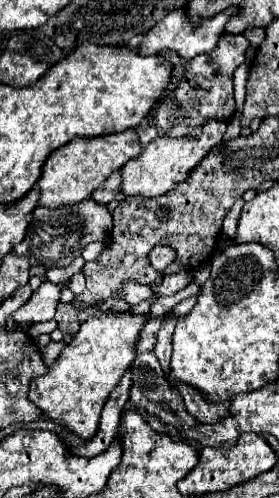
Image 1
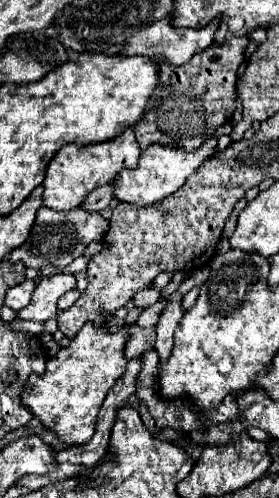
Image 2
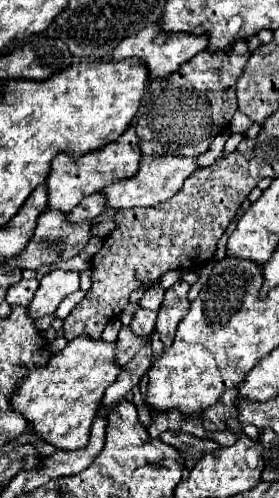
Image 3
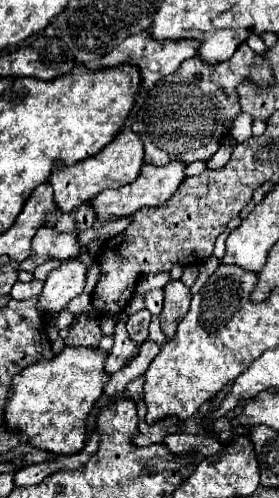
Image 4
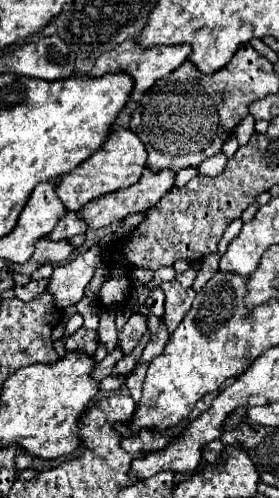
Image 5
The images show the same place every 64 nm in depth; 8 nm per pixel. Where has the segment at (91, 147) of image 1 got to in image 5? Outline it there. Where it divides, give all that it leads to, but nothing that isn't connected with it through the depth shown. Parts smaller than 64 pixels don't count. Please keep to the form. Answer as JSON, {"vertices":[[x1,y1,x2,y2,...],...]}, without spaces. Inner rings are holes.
{"vertices":[[120,128,120,130,112,132,106,138,106,142,88,160,84,160,78,168,74,168,68,174,62,174,56,180,56,194,68,210,78,212,90,200,96,200,104,194,110,194,110,192,136,184,142,176,142,170,146,168,146,160,148,160,146,148,140,142,140,138,132,130]]}

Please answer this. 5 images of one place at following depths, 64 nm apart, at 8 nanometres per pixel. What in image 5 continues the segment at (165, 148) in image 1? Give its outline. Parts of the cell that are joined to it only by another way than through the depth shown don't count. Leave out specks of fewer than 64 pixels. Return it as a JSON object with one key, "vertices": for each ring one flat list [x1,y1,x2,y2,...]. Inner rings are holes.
{"vertices":[[146,168,144,174,142,174,142,178,140,178,134,186,128,186,128,188,124,188,124,190,120,190,120,192,110,194,110,196,100,196,100,200,88,202,88,204,78,212,78,216,88,224,88,230,100,230,100,228,104,228,104,226,110,226,110,224,114,224,114,222,124,220,128,214,144,212,144,210,156,206,158,200,160,200,164,194,168,194,170,188,174,186,174,178,176,178,174,172,156,172,156,174,154,174,154,172,150,172,150,170]]}

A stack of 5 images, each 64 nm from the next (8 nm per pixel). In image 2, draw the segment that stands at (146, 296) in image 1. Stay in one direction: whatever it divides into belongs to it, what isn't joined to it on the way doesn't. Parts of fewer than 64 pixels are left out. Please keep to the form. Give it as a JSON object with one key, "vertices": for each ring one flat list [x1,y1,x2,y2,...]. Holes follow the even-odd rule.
{"vertices":[[148,286,148,288,144,288,144,290,140,290,140,292,136,292,134,294,134,304,138,306,138,308,148,308,148,306,152,306,154,302,158,302,162,296,160,296,160,288,156,288,156,286]]}

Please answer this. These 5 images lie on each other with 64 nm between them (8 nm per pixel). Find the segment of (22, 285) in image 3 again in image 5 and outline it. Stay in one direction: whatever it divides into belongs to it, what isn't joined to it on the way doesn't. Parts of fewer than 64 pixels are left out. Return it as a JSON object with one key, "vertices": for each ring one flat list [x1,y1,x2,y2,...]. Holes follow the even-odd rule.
{"vertices":[[42,278,42,280,36,280,36,282,28,282,26,286,16,286,14,292,16,292,16,298,20,298,24,302,30,302,36,296,44,294,46,288,48,288,48,278]]}

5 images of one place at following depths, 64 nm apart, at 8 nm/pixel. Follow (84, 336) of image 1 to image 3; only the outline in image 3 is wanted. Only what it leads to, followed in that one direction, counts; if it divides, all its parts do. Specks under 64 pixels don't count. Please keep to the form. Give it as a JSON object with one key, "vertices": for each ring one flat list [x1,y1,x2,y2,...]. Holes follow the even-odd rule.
{"vertices":[[80,336,72,342,68,342,66,348,62,352,58,352,56,356,52,356,44,368,38,366,32,372,28,372,28,376,24,380,20,380,20,388,16,390,16,394,10,400,12,410,20,412,32,424,34,432,44,442,52,444,54,448,60,448,60,450,84,448,88,444,92,420,96,416,96,410,98,410,100,400,104,396,104,390,120,374,120,366,114,364,114,350,116,350,116,342,110,344,104,340,92,340,88,336]]}

